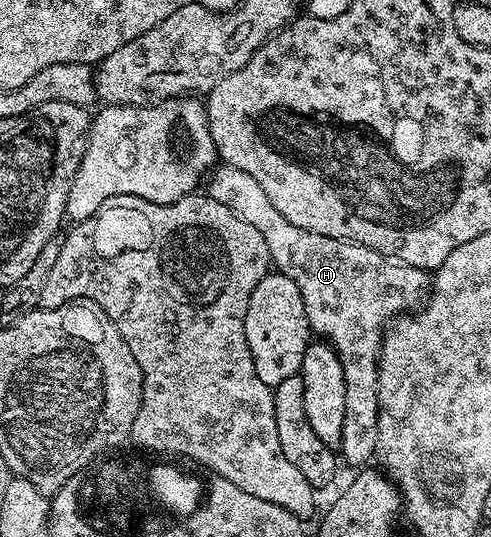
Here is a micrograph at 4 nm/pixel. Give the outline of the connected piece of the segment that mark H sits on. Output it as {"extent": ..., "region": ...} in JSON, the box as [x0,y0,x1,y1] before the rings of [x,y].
{"extent":[207,166,431,465],"region":[[[218,166],[208,176],[207,194],[219,201],[219,205],[227,205],[227,209],[243,217],[247,225],[255,225],[255,229],[263,233],[263,241],[267,241],[272,266],[280,274],[291,277],[295,285],[299,285],[299,293],[303,293],[303,305],[307,309],[310,332],[333,346],[339,357],[339,365],[343,365],[343,381],[347,381],[347,413],[343,417],[340,458],[344,462],[346,459],[349,463],[361,463],[357,465],[368,464],[365,462],[372,460],[377,450],[377,357],[381,350],[381,336],[394,317],[416,312],[424,304],[431,287],[430,272],[388,259],[385,255],[375,253],[375,249],[350,243],[348,239],[327,237],[299,229],[299,225],[291,225],[291,221],[287,221],[287,217],[283,217],[283,213],[271,205],[259,181],[243,173],[243,169]]]}

